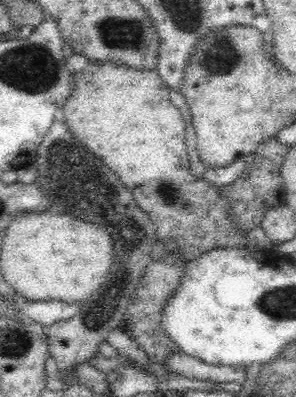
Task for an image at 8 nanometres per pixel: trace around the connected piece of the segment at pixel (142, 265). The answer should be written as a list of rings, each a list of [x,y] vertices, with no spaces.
[[[57,113],[47,135],[38,146],[37,153],[38,171],[33,183],[38,184],[44,196],[50,200],[48,211],[68,214],[80,221],[102,225],[112,235],[116,249],[116,263],[103,288],[82,303],[81,310],[74,317],[49,325],[45,329],[49,356],[58,362],[59,373],[56,377],[60,378],[72,370],[74,365],[88,362],[92,355],[98,353],[100,345],[107,341],[108,333],[122,327],[124,312],[130,305],[140,278],[152,261],[154,245],[158,241],[157,227],[149,215],[140,209],[134,194],[122,187],[114,171],[108,169],[72,135],[62,113]]]

